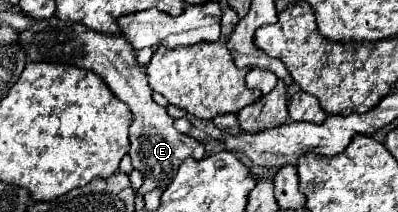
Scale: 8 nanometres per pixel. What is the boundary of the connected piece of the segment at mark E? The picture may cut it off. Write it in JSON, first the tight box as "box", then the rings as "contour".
{"box":[18,16,204,196],"contour":[[[56,16],[48,20],[32,20],[28,30],[18,32],[18,44],[26,52],[30,62],[54,62],[54,64],[74,64],[96,72],[110,90],[130,106],[134,122],[130,126],[130,158],[132,166],[142,172],[144,184],[136,190],[138,196],[152,192],[152,188],[168,188],[176,168],[190,156],[204,156],[204,144],[192,136],[180,134],[172,126],[172,118],[166,108],[152,100],[152,90],[148,86],[146,68],[136,64],[136,50],[116,34],[102,34],[84,28],[84,24],[68,24]]]}

